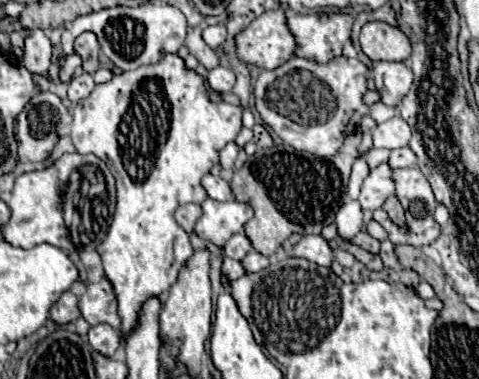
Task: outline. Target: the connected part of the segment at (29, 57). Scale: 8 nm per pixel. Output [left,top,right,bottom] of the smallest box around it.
[22,28,52,74]

